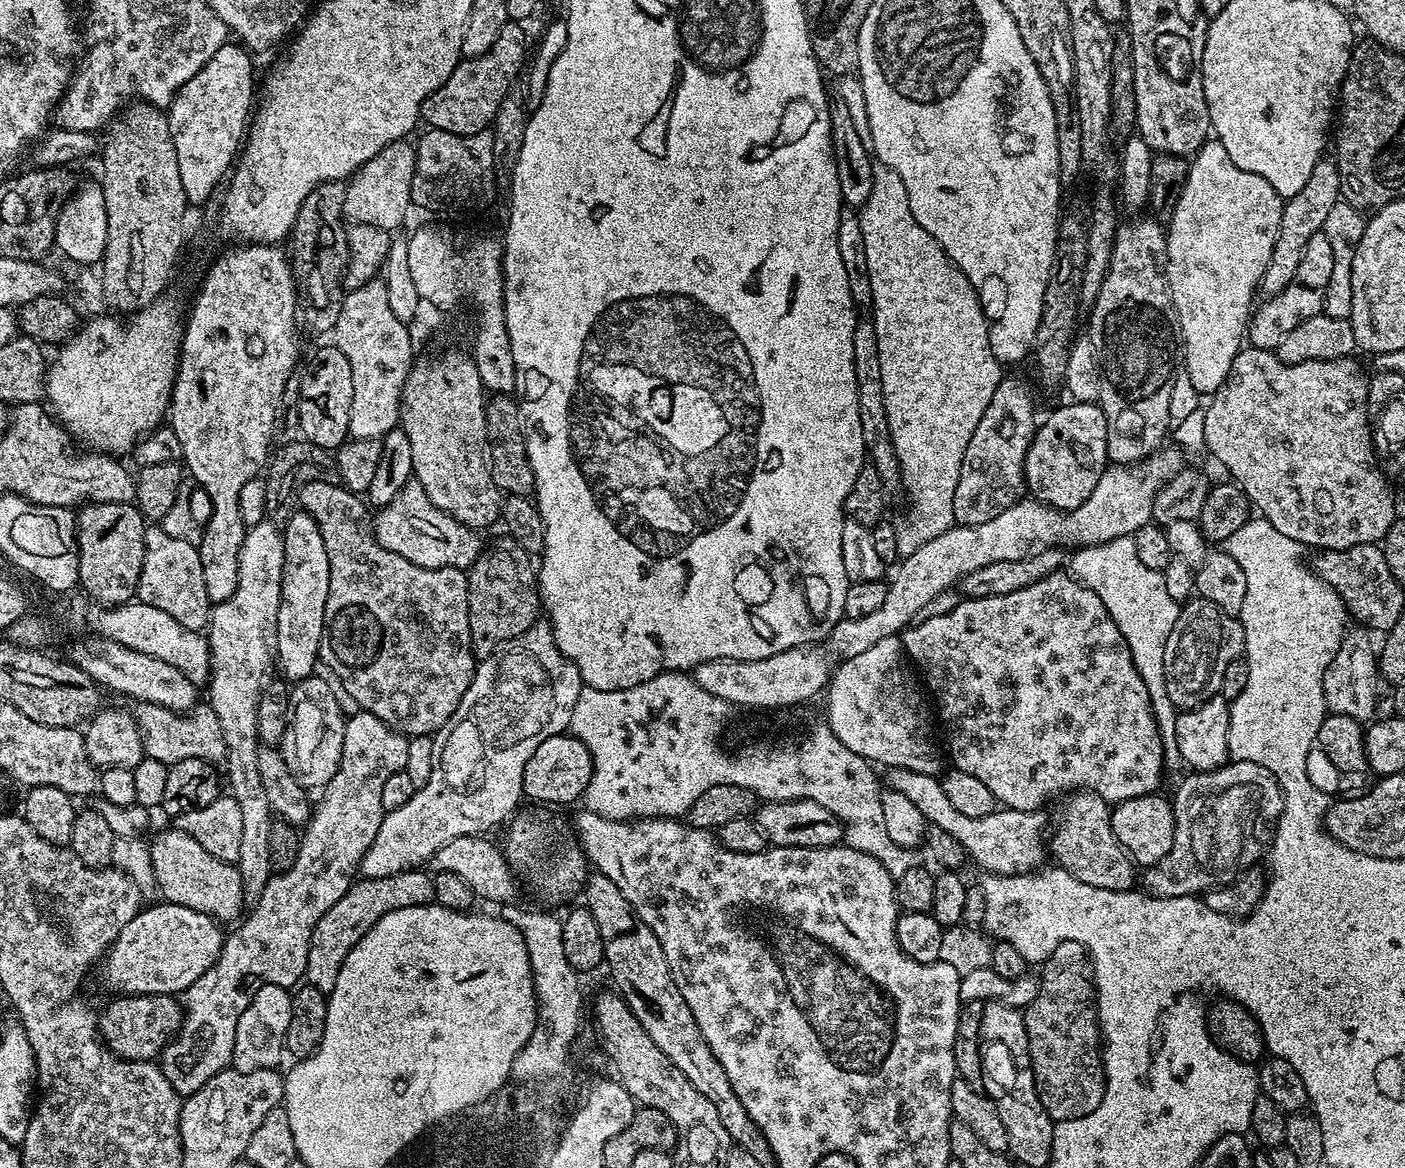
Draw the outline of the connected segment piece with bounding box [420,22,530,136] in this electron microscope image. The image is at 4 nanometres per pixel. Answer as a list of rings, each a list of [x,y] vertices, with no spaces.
[[[509,22],[502,26],[502,34],[494,41],[494,46],[486,50],[486,54],[469,56],[461,59],[460,65],[450,74],[450,78],[426,102],[420,111],[421,121],[428,128],[446,130],[450,134],[478,134],[491,129],[495,122],[495,115],[502,105],[503,99],[514,88],[516,79],[520,76],[520,67],[530,56],[528,50],[528,36],[521,25]]]

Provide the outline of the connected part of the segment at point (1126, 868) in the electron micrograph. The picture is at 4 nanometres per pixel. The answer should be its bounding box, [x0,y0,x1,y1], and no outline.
[1050,790,1138,892]

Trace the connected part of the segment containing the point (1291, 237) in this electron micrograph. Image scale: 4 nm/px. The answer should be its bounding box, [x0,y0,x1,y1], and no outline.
[1259,158,1341,297]

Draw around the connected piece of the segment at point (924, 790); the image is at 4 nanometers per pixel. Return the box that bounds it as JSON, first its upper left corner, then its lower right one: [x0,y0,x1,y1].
[887,768,1046,876]

